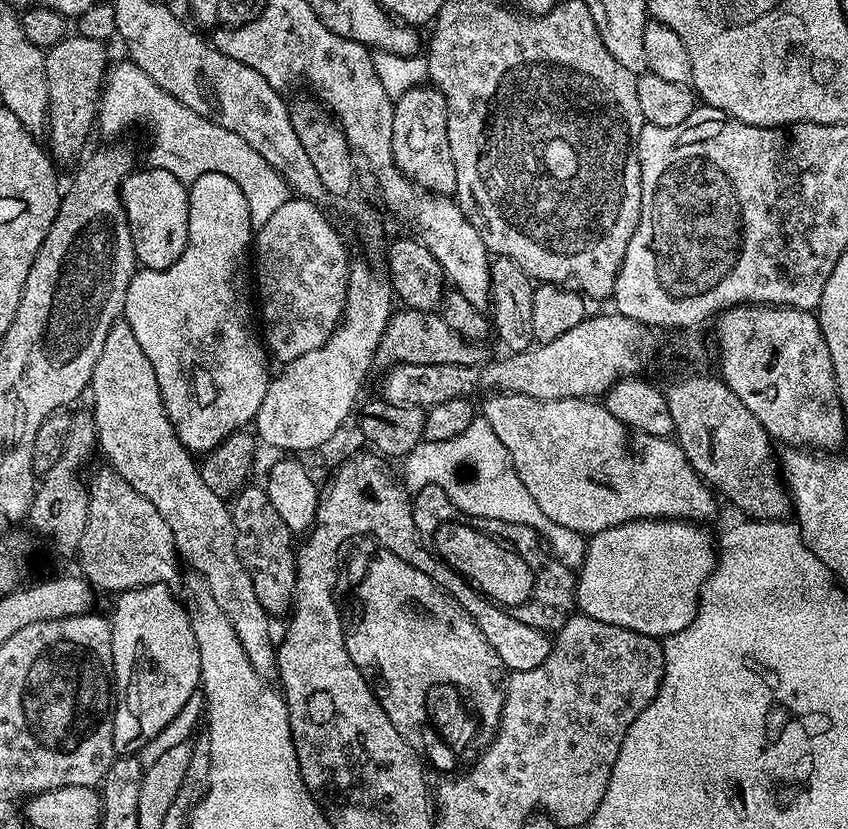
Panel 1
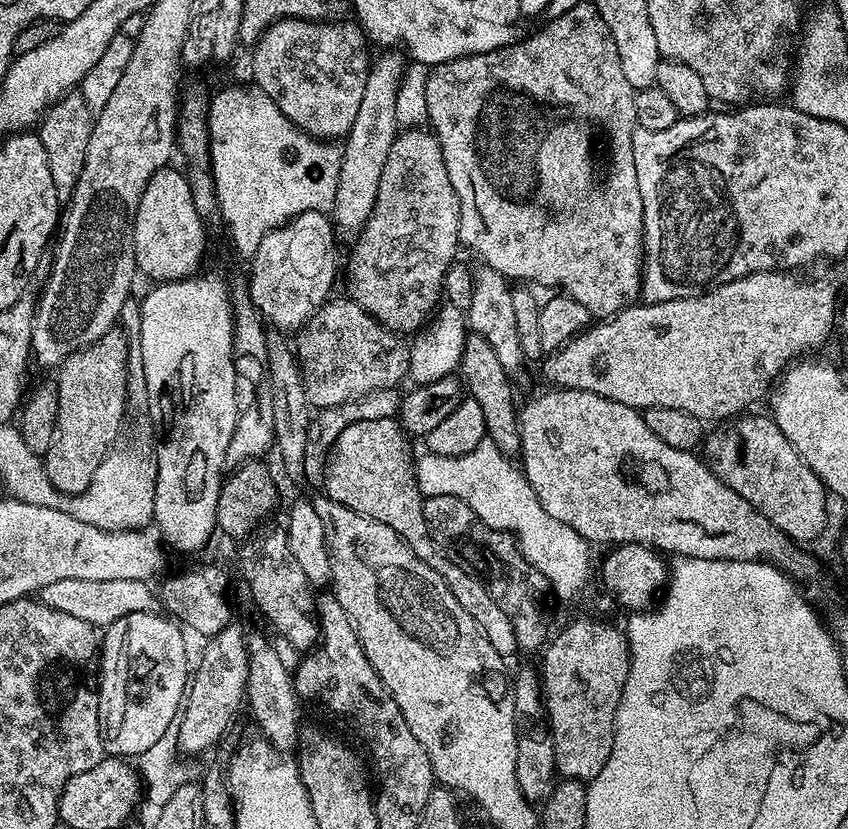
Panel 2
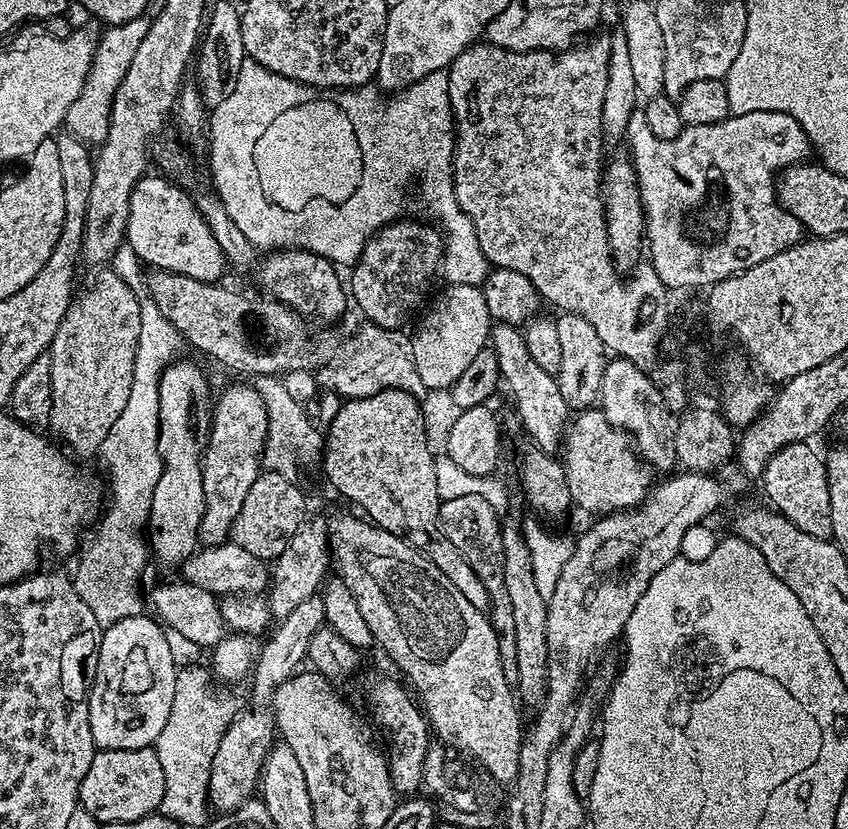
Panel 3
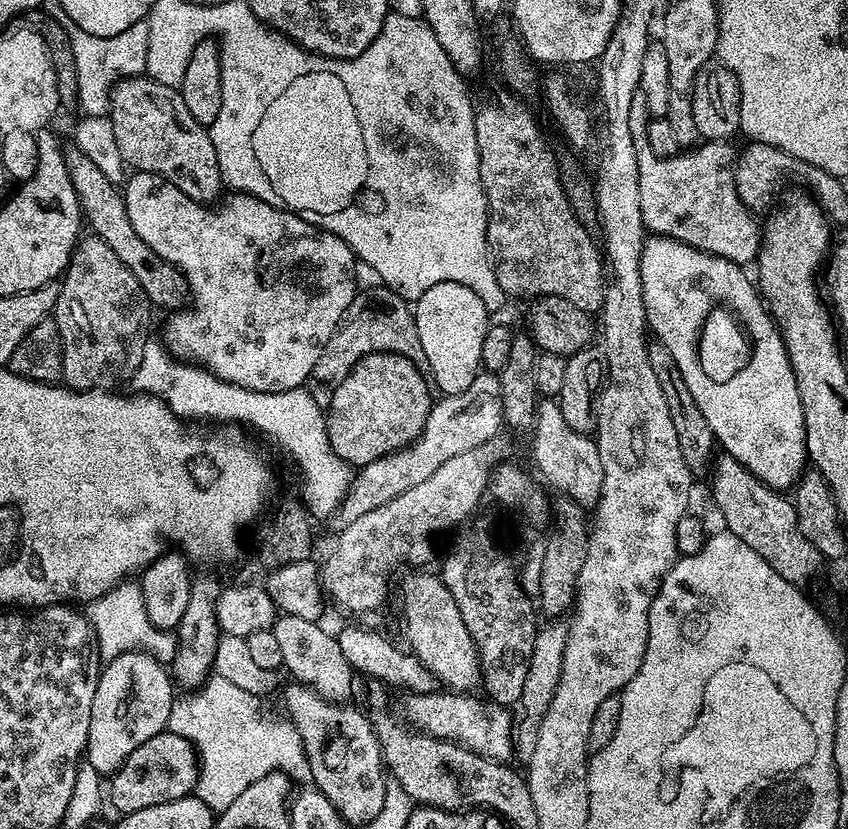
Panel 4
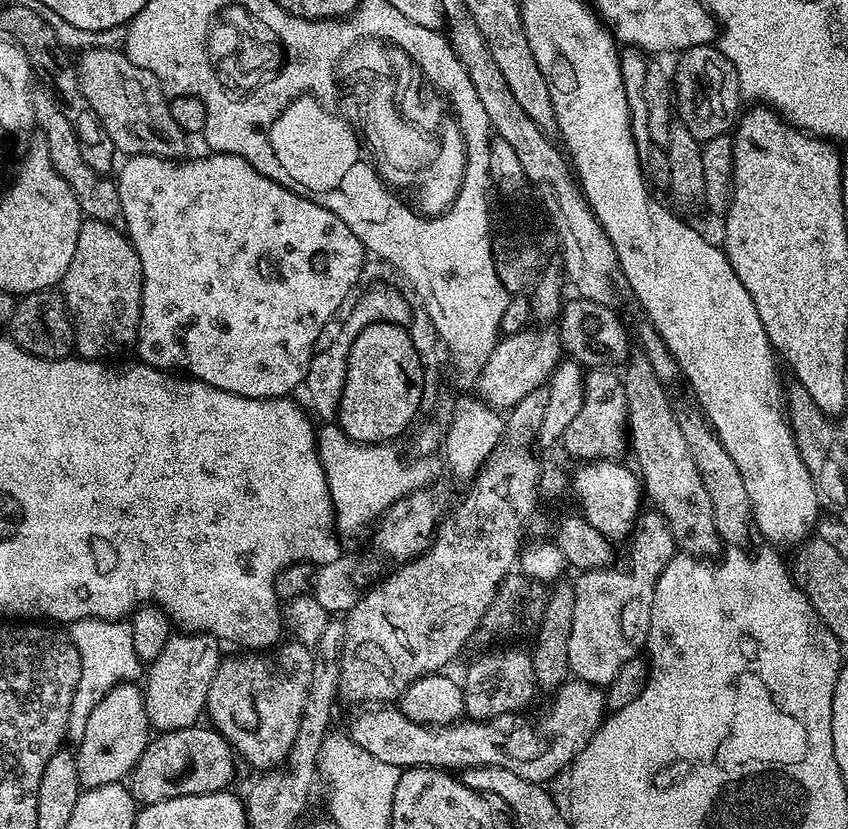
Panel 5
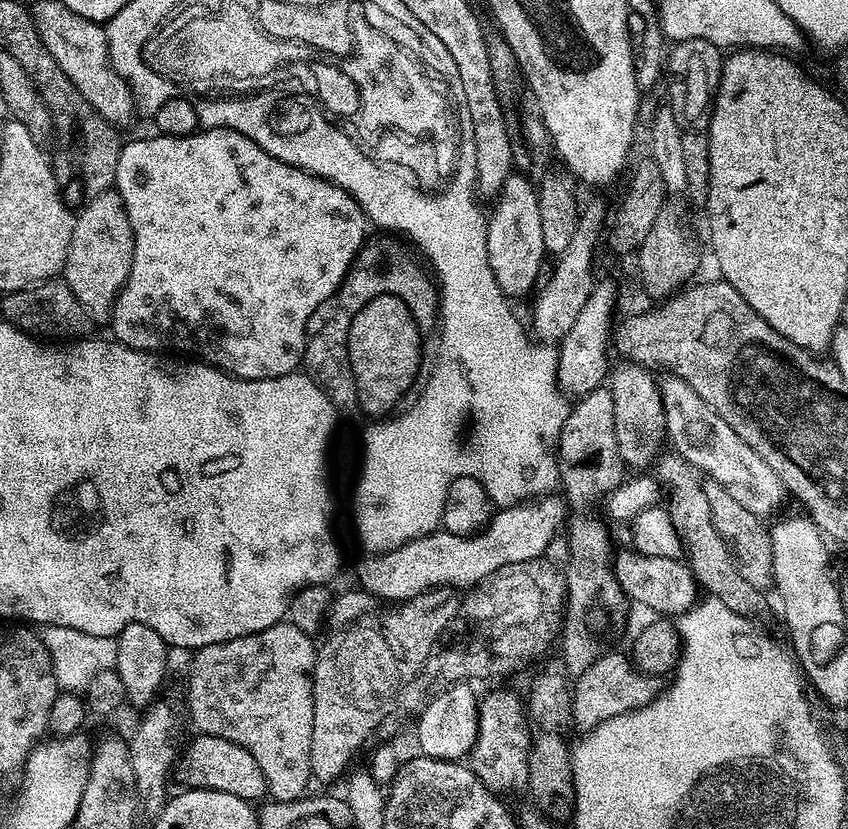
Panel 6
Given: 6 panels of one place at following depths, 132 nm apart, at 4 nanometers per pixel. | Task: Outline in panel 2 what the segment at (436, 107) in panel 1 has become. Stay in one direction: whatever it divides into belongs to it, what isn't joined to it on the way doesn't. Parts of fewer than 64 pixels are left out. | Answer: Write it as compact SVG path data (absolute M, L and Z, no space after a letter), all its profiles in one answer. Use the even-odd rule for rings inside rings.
M412 126L401 131L396 141L390 146L390 154L386 154L386 166L382 166L382 179L378 182L378 194L374 202L374 210L364 227L359 229L356 240L356 249L352 252L352 290L353 299L359 304L367 315L375 317L380 324L400 336L417 333L439 307L443 297L444 279L448 273L448 267L457 259L456 248L460 243L460 207L458 206L458 194L454 186L450 186L450 174L446 174L446 162L442 158L442 146L438 142L435 131L427 130L420 126Z

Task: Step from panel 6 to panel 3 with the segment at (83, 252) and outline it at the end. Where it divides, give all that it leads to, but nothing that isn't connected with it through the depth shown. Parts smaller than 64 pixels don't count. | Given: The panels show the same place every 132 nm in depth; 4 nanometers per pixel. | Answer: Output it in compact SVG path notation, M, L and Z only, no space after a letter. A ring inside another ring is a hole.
M104 266L93 272L96 273L93 274L92 281L84 289L81 290L80 288L73 295L72 302L62 318L61 325L58 326L58 330L53 336L50 351L47 353L50 358L50 390L52 391L52 419L50 421L50 428L53 428L61 436L59 439L69 449L72 447L80 456L88 456L91 452L92 455L99 453L106 434L110 434L110 426L114 426L118 414L122 414L123 408L126 407L126 402L130 398L130 382L134 382L134 354L138 354L138 333L142 331L142 310L140 309L138 298L130 290L130 286L126 286L126 282L122 282L122 278L118 278L118 274L114 274L111 267Z

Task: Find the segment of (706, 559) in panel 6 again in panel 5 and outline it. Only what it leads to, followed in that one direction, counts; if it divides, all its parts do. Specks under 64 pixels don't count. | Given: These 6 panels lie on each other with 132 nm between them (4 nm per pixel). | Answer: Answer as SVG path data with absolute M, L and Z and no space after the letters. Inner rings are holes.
M643 348L631 349L630 359L622 368L622 379L628 403L626 428L630 433L630 456L632 452L640 467L638 476L647 499L649 496L657 504L653 505L667 521L681 553L697 558L719 557L722 541L714 526L710 494L706 494L706 486L702 486L702 474L698 474L694 454L690 454L690 446L686 446L686 437L676 421L676 408L668 401L665 381L654 374L654 366L650 366Z

